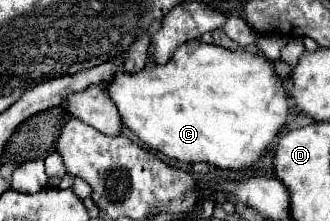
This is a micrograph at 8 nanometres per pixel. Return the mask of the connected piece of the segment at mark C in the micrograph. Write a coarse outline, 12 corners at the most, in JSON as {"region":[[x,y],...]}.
{"region":[[199,39],[115,73],[123,123],[181,163],[259,163],[291,115],[271,59]]}

